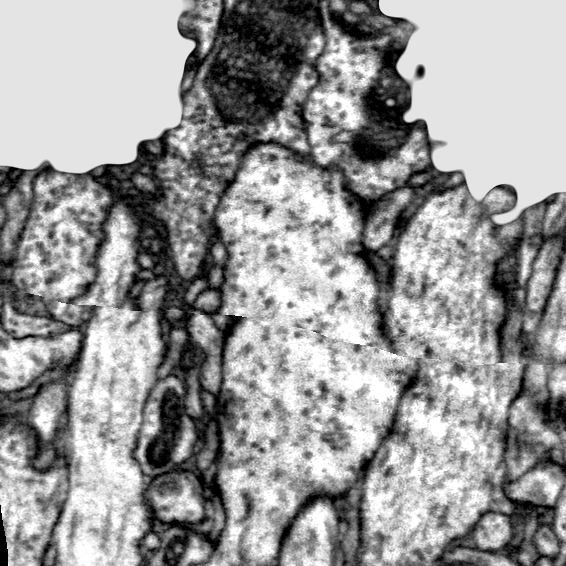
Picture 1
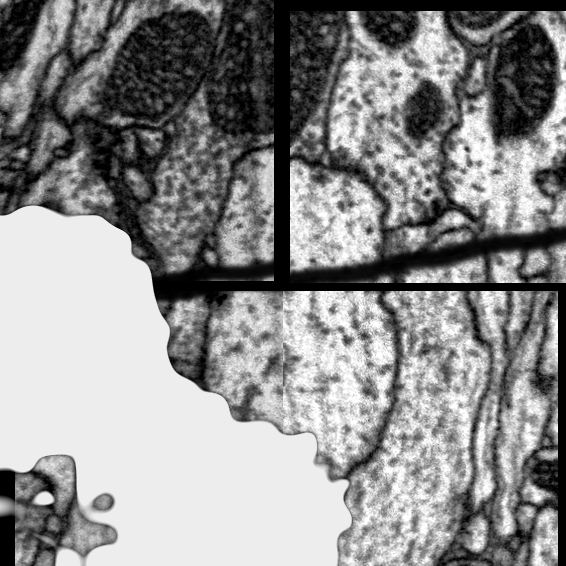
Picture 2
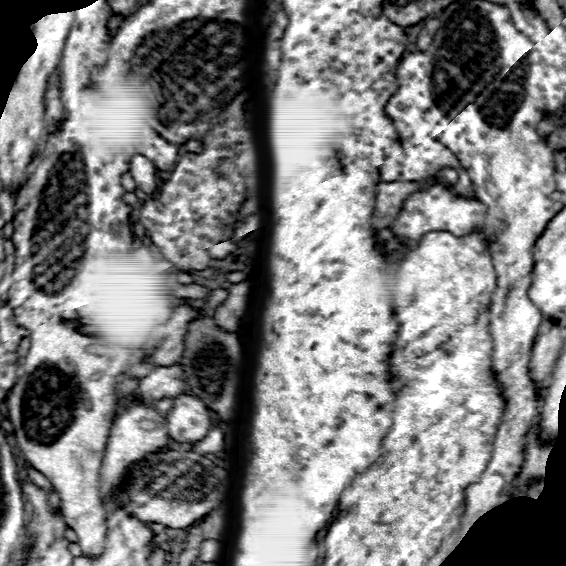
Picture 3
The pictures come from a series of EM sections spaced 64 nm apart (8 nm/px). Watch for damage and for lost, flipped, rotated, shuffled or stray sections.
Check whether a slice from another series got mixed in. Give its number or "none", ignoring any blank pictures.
none

